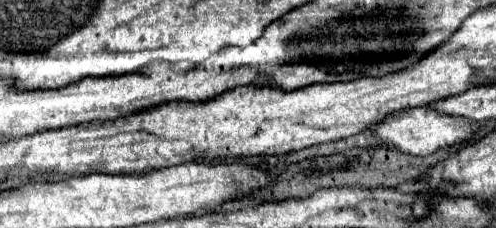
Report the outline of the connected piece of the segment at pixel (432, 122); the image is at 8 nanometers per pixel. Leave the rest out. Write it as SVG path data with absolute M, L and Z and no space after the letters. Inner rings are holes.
M417 107L417 109L405 109L401 113L395 113L393 117L387 117L385 121L381 121L379 125L375 125L371 129L383 143L387 145L395 145L399 151L403 153L411 153L411 155L431 155L437 149L443 147L453 147L457 143L469 141L475 133L475 129L471 127L469 119L463 117L453 117L453 115L445 115L445 113L437 113L433 107Z

